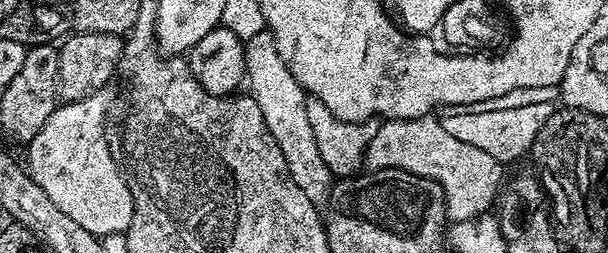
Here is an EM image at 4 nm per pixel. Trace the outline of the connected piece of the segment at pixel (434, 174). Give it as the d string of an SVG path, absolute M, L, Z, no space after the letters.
M433 115L421 116L415 120L387 120L378 124L372 142L366 147L365 167L370 170L380 168L399 168L405 172L413 172L427 181L439 184L442 188L454 192L461 184L470 184L474 192L482 192L482 196L458 196L454 205L448 208L451 221L470 220L491 211L490 199L494 191L503 183L503 165L484 150L468 146L459 139L452 138L444 130L441 119Z

